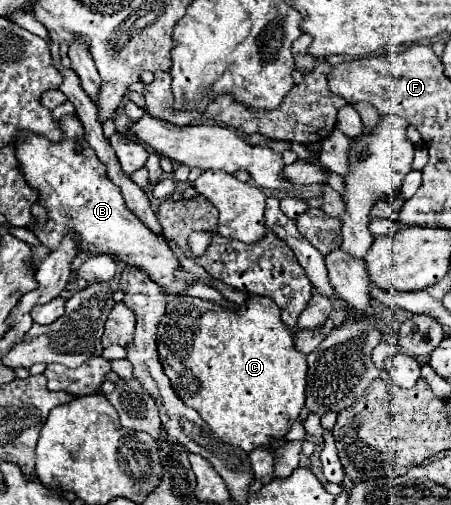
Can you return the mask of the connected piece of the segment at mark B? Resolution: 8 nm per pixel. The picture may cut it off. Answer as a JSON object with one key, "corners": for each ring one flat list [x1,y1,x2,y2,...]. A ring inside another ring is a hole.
{"corners":[[70,114,64,116,60,120,60,128,64,132,62,142,50,142,48,138,40,136,40,134,32,134,32,132,24,132,26,138,18,138,16,144,16,156,20,162,20,170,26,178,26,182,36,188,40,192,40,204,48,208,48,222,44,226,34,226,30,224,30,230,36,234,36,238,48,248,48,250,56,250,62,242,62,238,68,232,76,234,78,240,78,248,82,252,90,252,90,254,112,254,118,260,126,262,128,266,140,268,142,272,148,272,148,276,152,276,152,280,156,280,162,288,164,294,184,294,186,288,190,288,194,282,192,280,184,280,176,276,176,270,182,268,180,260,176,258,176,254,172,252,168,240,160,234,154,234,142,220,138,220,124,204,124,198,120,194,120,190,112,184,112,180,108,180,106,176,106,168,104,164,100,164,100,160,96,158,96,154,92,152,92,148,86,144,84,140,84,128,78,116],[76,144,84,144,84,152,78,154,76,152]]}

